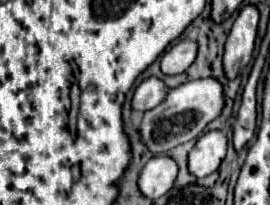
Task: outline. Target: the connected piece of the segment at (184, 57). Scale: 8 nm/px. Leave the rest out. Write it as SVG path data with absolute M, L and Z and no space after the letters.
M179 41L177 45L169 47L161 57L161 71L165 75L179 75L187 71L187 67L195 61L197 55L197 41Z

